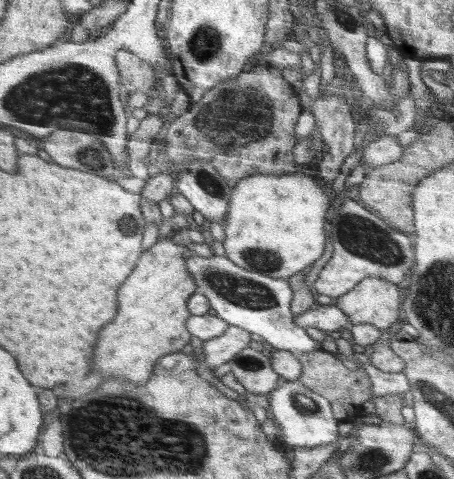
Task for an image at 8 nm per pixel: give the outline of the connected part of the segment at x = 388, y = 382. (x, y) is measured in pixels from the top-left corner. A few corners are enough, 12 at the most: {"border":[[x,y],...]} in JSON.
{"border":[[360,349],[356,362],[364,367],[374,397],[410,392],[402,372],[381,372]]}

